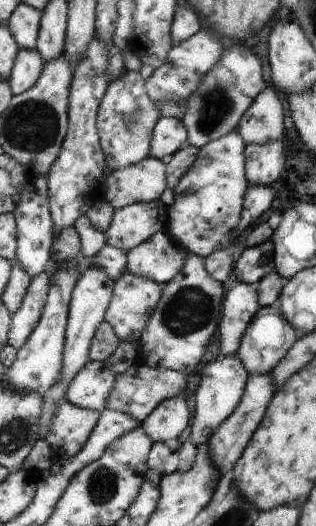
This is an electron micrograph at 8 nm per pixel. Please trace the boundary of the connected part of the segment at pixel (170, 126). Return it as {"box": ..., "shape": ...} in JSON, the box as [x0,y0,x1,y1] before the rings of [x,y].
{"box":[149,118,188,164],"shape":[[[160,118],[155,126],[155,135],[152,137],[152,152],[149,154],[156,159],[165,160],[165,164],[171,160],[171,156],[175,154],[182,146],[188,142],[187,128],[178,118]]]}

